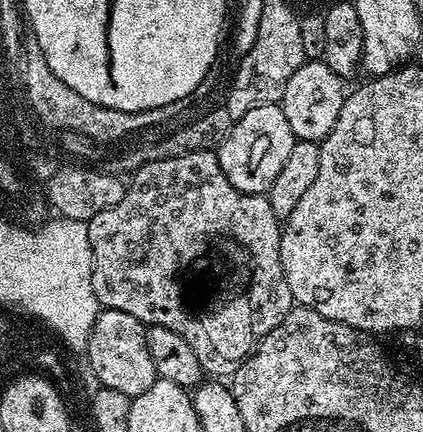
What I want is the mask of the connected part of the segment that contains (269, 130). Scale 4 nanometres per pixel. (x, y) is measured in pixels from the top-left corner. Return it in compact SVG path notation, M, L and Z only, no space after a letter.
M280 104L258 106L235 121L229 136L220 144L220 165L226 178L230 178L230 182L238 190L264 194L282 170L296 142L296 135L290 130L290 122L286 122L286 114Z

